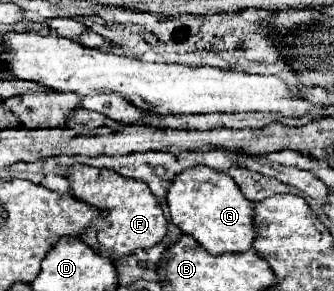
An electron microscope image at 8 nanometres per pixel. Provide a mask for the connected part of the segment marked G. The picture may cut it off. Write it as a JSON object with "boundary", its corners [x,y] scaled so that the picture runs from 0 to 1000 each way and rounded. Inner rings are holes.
{"boundary":[[[578,570],[530,598],[500,646],[500,708],[512,763],[578,811],[626,873],[656,880],[680,866],[734,866],[757,845],[757,694],[746,694],[692,605],[620,570]]]}

